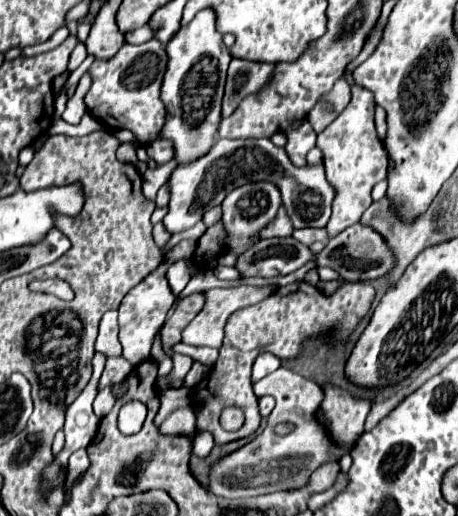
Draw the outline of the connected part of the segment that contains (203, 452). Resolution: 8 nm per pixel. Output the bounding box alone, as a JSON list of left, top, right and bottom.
[193,432,213,458]

